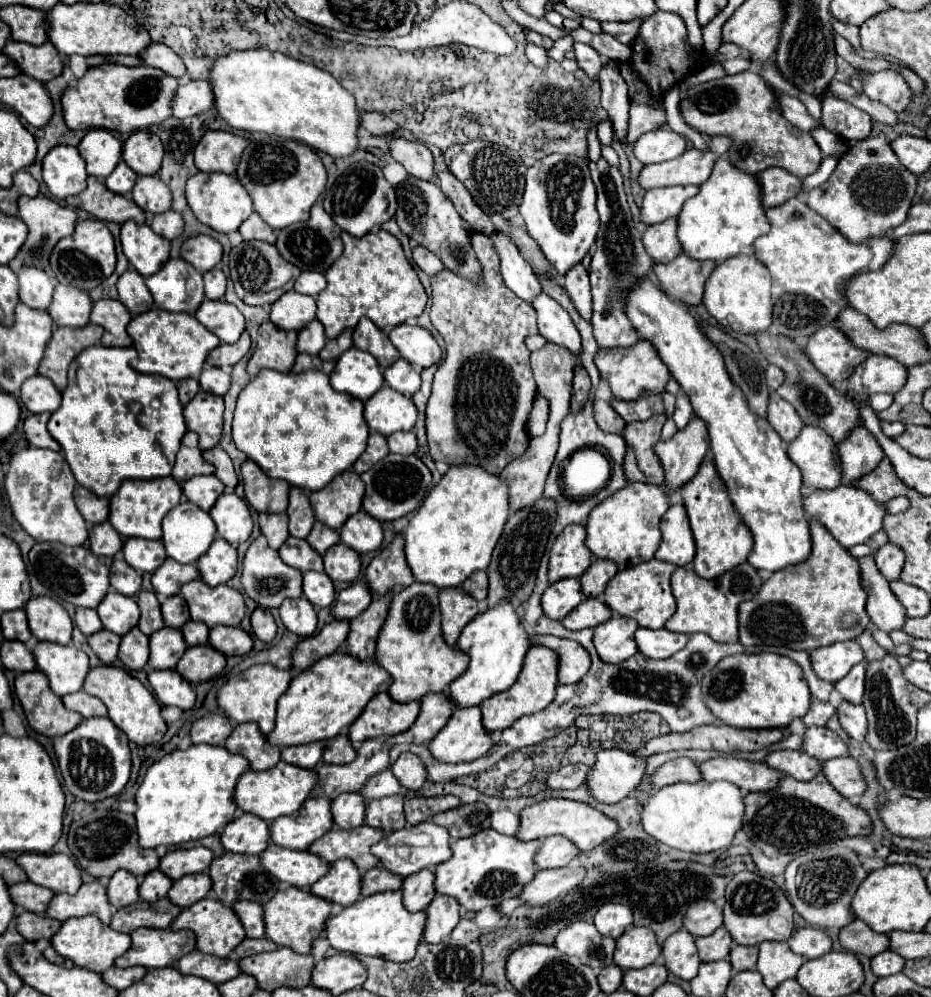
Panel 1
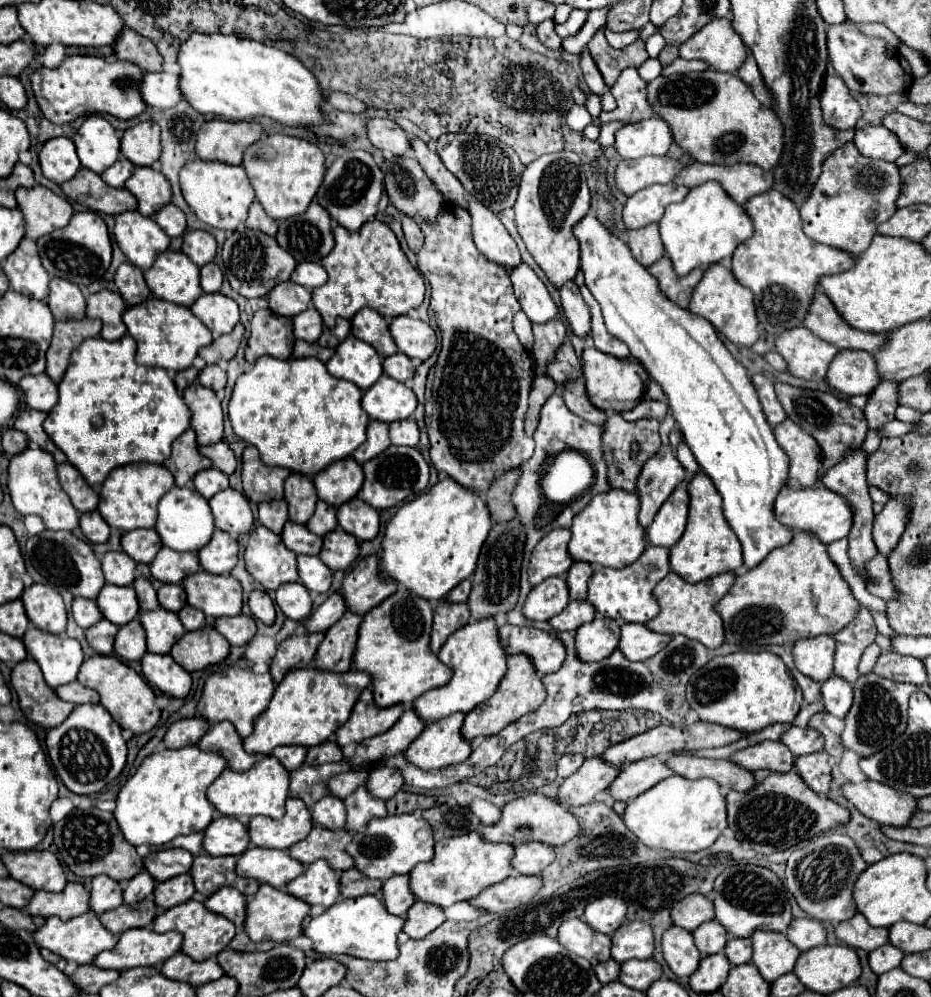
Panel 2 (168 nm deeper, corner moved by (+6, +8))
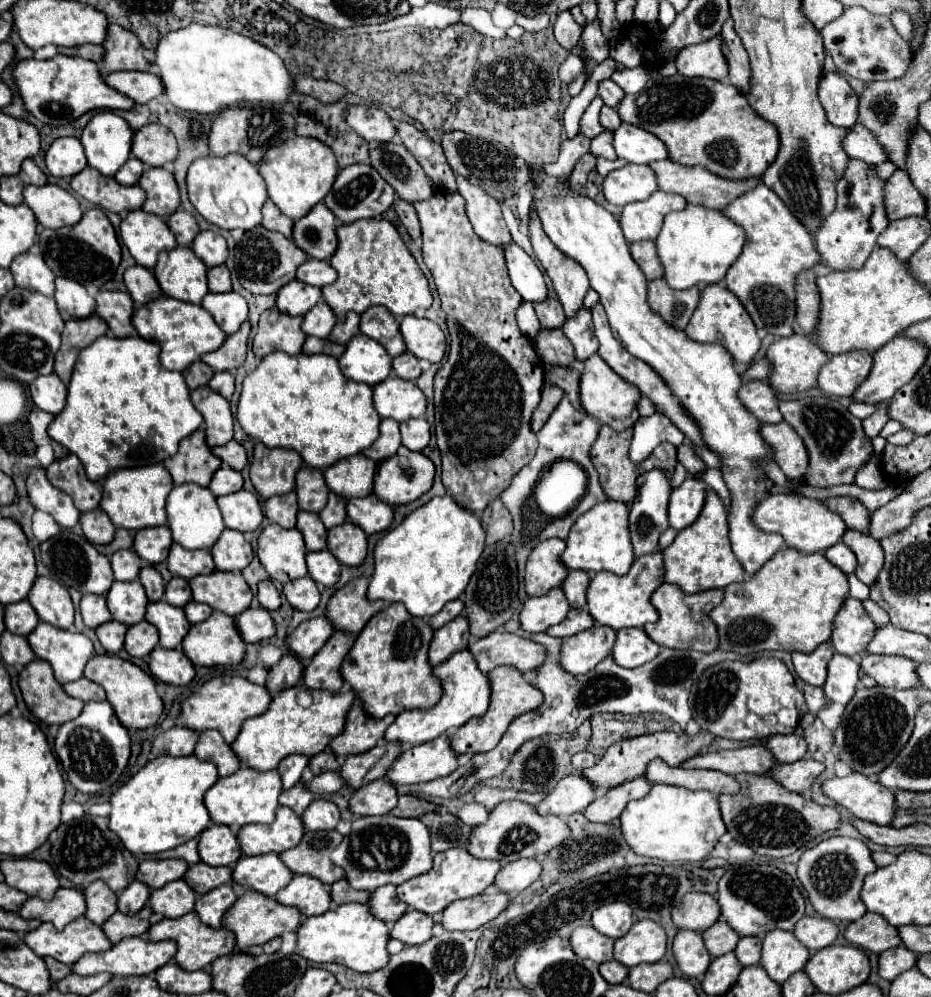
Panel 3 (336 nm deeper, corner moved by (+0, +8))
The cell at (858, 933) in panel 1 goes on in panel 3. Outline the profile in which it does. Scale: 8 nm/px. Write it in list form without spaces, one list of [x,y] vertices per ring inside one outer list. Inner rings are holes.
[[[865,913],[861,919],[849,923],[849,927],[845,929],[845,939],[851,945],[877,955],[901,945],[897,929],[875,913]]]

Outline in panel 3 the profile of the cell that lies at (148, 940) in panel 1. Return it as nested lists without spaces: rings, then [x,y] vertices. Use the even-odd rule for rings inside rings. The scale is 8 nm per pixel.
[[[127,937],[123,941],[119,941],[117,945],[113,945],[109,951],[105,953],[87,953],[83,955],[73,971],[79,975],[95,975],[101,971],[107,971],[111,975],[121,975],[121,977],[129,977],[129,975],[149,975],[153,971],[157,971],[159,967],[163,967],[165,963],[169,963],[175,957],[175,941],[149,941],[147,937]]]

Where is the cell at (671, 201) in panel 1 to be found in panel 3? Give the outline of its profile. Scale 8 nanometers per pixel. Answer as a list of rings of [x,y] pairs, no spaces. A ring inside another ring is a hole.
[[[655,191],[645,201],[625,205],[619,217],[625,239],[629,243],[643,241],[643,239],[657,239],[665,215],[671,211],[679,211],[685,205],[687,201],[683,201],[683,197],[673,193],[663,193],[663,191]]]

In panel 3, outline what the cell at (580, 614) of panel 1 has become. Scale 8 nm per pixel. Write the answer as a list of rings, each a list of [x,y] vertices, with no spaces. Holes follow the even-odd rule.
[[[571,609],[567,619],[561,621],[559,625],[547,629],[547,633],[553,635],[553,637],[571,637],[571,635],[583,631],[583,629],[593,627],[593,625],[595,625],[595,621],[585,609]]]

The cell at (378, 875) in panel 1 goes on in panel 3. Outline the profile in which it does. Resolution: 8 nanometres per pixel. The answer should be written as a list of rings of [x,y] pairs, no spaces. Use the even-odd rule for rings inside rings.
[[[347,879],[335,881],[331,885],[331,897],[335,903],[349,903],[349,901],[357,901],[357,903],[369,903],[371,893],[363,893],[357,889],[351,889],[351,885],[347,885]]]

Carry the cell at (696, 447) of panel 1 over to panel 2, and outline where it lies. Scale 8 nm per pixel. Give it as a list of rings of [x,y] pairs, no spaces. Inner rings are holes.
[[[661,447],[657,457],[651,457],[637,477],[637,495],[641,501],[639,525],[647,529],[653,523],[655,513],[673,493],[673,489],[685,479],[685,469],[677,461],[673,447]]]

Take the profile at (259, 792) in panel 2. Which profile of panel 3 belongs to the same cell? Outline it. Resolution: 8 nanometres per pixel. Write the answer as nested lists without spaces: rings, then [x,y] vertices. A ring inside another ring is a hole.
[[[241,767],[229,777],[219,777],[217,783],[205,793],[205,807],[213,823],[227,827],[243,827],[247,823],[271,823],[275,821],[275,809],[279,807],[279,793],[283,783],[277,769],[259,773],[257,769]]]

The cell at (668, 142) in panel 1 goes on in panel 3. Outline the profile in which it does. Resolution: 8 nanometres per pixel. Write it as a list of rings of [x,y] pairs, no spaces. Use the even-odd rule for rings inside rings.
[[[621,123],[615,131],[613,147],[617,151],[617,157],[629,161],[629,163],[651,163],[667,159],[667,149],[659,137],[653,133],[647,133],[645,129],[639,129],[635,125]]]

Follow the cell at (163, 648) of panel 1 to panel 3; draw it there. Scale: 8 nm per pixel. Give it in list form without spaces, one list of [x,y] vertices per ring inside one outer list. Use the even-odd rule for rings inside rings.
[[[167,601],[149,603],[145,619],[159,629],[159,645],[163,649],[175,649],[181,645],[189,631],[189,621],[181,607],[167,605]]]

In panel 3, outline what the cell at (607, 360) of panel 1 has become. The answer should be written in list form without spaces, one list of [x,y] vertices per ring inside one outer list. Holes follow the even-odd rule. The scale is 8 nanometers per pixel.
[[[597,353],[585,361],[585,371],[581,375],[579,385],[581,385],[581,405],[585,413],[597,417],[601,423],[611,425],[617,431],[623,431],[627,427],[633,427],[635,421],[639,419],[637,411],[637,403],[641,399],[639,389],[635,389],[635,385],[627,385],[623,377],[615,375],[615,371]]]

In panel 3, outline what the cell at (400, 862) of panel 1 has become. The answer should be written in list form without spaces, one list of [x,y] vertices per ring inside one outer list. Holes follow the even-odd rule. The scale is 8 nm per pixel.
[[[391,813],[379,817],[361,817],[353,823],[351,833],[333,851],[331,861],[345,869],[345,879],[353,889],[375,891],[387,883],[401,885],[411,877],[431,869],[431,835],[419,819],[401,819]]]

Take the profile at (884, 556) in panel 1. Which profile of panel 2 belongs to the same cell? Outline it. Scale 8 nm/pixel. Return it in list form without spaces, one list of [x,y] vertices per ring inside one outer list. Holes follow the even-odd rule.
[[[889,497],[883,511],[875,517],[873,541],[879,553],[887,555],[891,553],[891,549],[895,549],[899,537],[907,527],[909,509],[911,509],[911,501],[903,501],[903,497]]]

